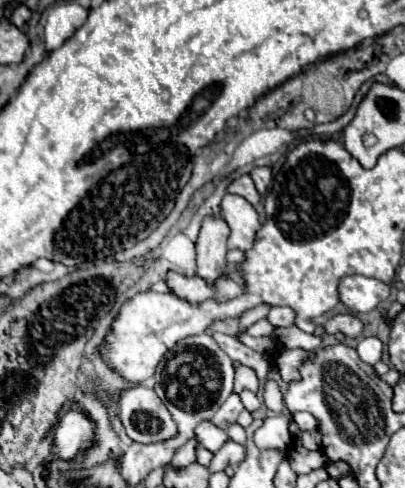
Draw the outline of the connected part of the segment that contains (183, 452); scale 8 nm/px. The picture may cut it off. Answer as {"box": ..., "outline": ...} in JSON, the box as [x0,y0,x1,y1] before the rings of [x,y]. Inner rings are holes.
{"box":[172,439,196,467],"outline":[[[190,439],[188,445],[184,445],[182,449],[178,449],[178,453],[172,459],[172,467],[184,467],[196,461],[196,439]]]}

